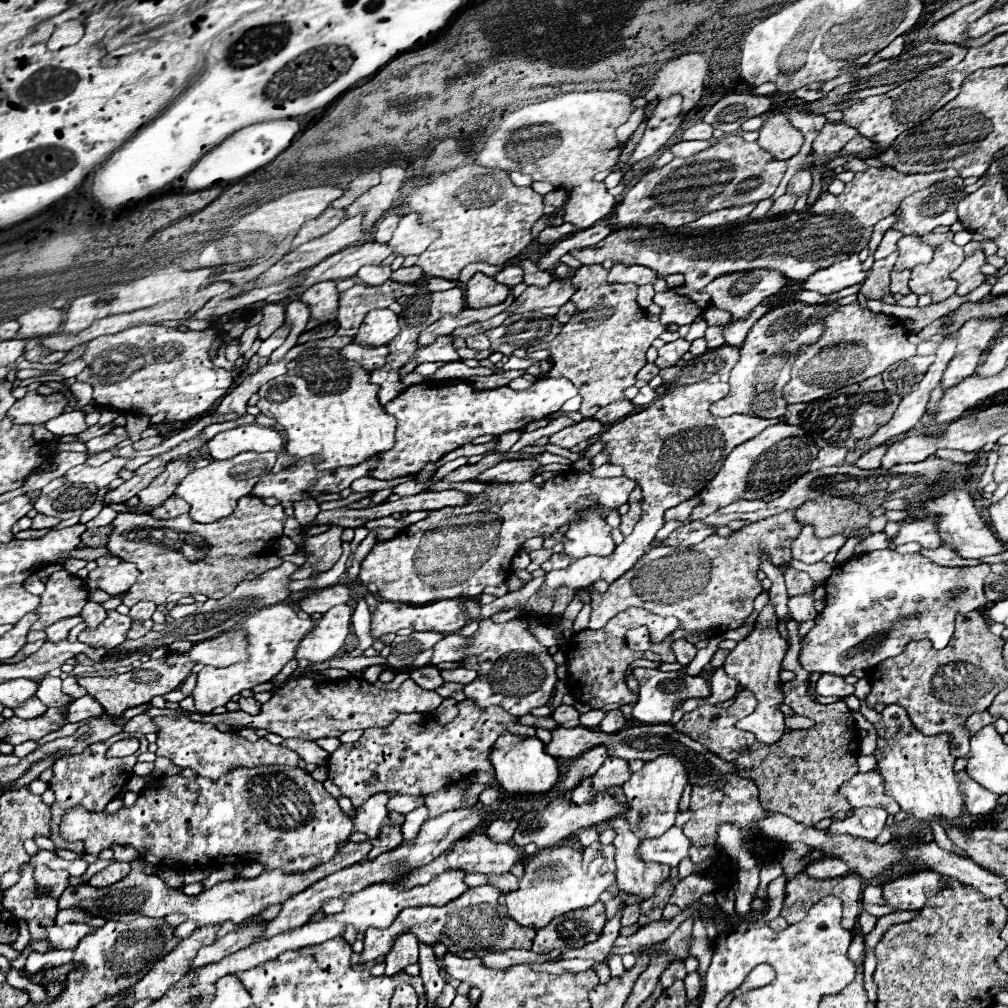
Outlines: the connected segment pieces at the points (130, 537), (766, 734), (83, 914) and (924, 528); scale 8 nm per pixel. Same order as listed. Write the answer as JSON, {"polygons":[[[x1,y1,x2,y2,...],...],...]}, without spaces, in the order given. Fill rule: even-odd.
{"polygons":[[[249,495,237,501,229,517,209,525,193,523,189,515,157,521,149,513,119,513,111,523,113,531,107,537,107,549,125,561,133,561,141,571,141,579,123,595,123,603,127,607,139,601,163,605,195,593,221,599,241,581,255,579,269,571,271,557,273,567,281,565,273,547,283,535,283,523,285,513,281,505,271,507]],[[767,605,761,611,761,615,757,617,753,633,737,643,737,647,727,655,725,665,723,665,725,673,731,679,735,679,741,685,741,689,751,691,757,699,755,711,751,715,739,719,735,723,735,727,739,727,743,731,751,731,757,737,757,741,761,741,765,745,777,743,781,739,781,735,785,733,783,713,779,709,779,705,783,701,783,693,779,689,779,669,781,669,781,661,783,661,785,653,787,653,787,641,777,631,777,617,775,617,773,605]],[[63,909,57,913,57,925,65,925,65,923,87,923,91,927,101,927,105,923,103,917,95,917,91,913,87,913,85,909]],[[923,519,923,521,903,521,901,523,901,531,891,539,895,545,903,545,903,543,919,543,923,549,935,549,941,545,941,539,937,535,935,523,933,519]]]}

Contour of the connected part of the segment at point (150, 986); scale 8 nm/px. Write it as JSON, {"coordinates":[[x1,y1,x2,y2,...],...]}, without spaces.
{"coordinates":[[199,927,191,937,179,939,177,949,173,949,165,959,159,959,149,973,141,979,141,983,133,985,137,999,161,999,187,971,191,959,203,945,211,945,217,939,219,927]]}

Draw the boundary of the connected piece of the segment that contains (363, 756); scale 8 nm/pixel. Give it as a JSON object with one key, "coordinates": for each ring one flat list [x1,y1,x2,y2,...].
{"coordinates":[[465,699,457,703,457,717,451,723,441,725,433,713,409,713,399,715,389,727,385,729,367,729,355,743,341,743,337,751,329,755,327,769,329,779,341,787,341,793,351,799,353,807,361,807,365,799,369,799,375,793,391,793,391,795,415,795,425,797,429,793,435,793,451,783,457,783,477,771,493,775,493,765,489,761,489,753,493,749,493,743,497,737,511,733,519,737,533,737,535,729,525,727,517,723,517,717,505,713,501,707,477,707,473,701]]}

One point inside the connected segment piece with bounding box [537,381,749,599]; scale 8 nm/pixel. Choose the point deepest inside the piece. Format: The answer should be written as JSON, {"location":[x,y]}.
{"location":[673,448]}

